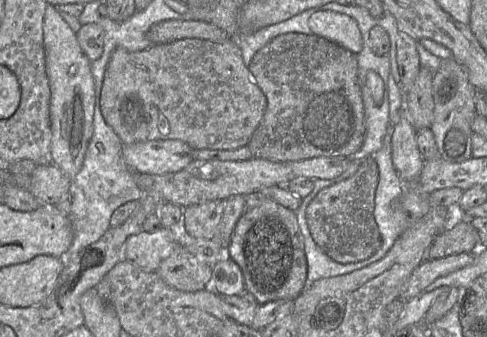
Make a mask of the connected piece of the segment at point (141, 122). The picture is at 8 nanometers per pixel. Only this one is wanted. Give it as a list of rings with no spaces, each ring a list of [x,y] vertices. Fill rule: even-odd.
[[[187,38],[131,52],[117,47],[106,67],[100,109],[123,145],[150,140],[181,140],[192,149],[229,150],[247,146],[267,108],[267,98],[243,62],[237,39],[222,42]]]

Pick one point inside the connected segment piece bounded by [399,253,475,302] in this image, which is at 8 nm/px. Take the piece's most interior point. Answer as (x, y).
(428, 271)

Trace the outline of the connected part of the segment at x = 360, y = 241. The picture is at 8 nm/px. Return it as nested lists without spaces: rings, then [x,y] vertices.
[[[370,156],[361,161],[356,173],[324,188],[307,208],[307,222],[315,243],[333,261],[349,264],[368,259],[381,247],[381,235],[374,219],[378,166]]]

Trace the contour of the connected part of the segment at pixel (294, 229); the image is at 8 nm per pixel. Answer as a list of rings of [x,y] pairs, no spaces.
[[[254,192],[246,196],[245,212],[233,231],[227,256],[241,269],[245,291],[252,294],[259,305],[281,299],[295,300],[307,287],[308,263],[304,237],[296,213],[270,198],[266,192]]]

